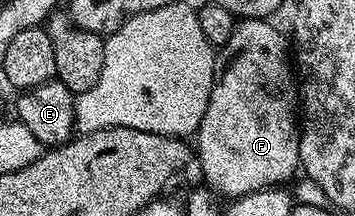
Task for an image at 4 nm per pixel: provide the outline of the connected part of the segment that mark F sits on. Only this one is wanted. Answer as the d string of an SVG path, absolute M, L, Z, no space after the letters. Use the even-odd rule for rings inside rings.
M245 18L241 19L231 32L231 36L227 42L221 47L218 54L218 71L215 75L215 80L212 88L212 95L209 96L208 108L205 109L204 119L201 120L201 124L198 126L198 131L194 135L194 148L196 151L196 160L198 158L200 162L200 168L202 174L206 180L205 185L219 197L228 196L230 200L238 199L241 196L248 195L255 191L259 191L264 188L271 188L283 185L287 183L286 180L293 176L294 172L300 166L299 160L299 142L298 142L298 116L296 113L296 107L298 104L298 84L296 76L290 61L290 54L288 51L288 42L286 42L283 36L272 26L271 21L261 18Z

